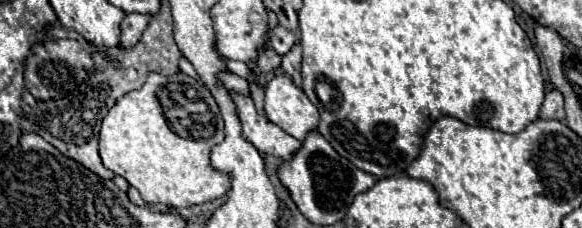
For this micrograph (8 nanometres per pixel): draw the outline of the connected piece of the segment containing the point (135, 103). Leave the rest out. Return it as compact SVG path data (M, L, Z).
M151 72L147 82L139 90L125 94L103 118L99 154L105 168L123 176L133 188L139 190L141 198L147 204L167 204L169 208L183 208L211 202L229 190L229 176L225 176L225 172L217 172L217 168L213 168L209 160L211 148L215 144L221 144L223 138L225 132L219 106L203 82L193 80L183 72L173 76Z

